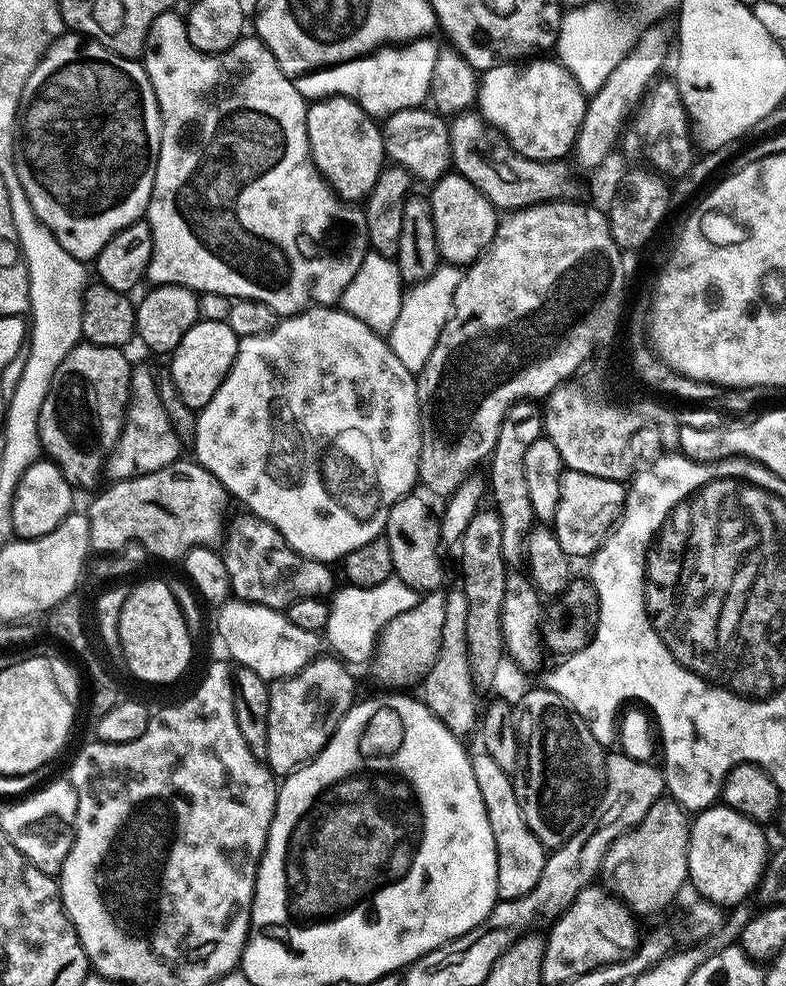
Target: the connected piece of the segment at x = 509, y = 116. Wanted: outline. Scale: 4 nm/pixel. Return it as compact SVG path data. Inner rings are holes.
M540 58L483 69L479 77L478 112L493 129L496 127L501 132L500 136L518 154L534 160L563 161L573 151L588 100L584 91L574 82L572 75L555 59L536 59Z

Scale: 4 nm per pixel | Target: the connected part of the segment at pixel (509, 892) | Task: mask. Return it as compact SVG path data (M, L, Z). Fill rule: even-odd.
M482 750L471 755L471 770L478 782L483 805L494 833L496 861L498 862L497 897L500 900L517 900L524 897L538 884L545 869L548 854L540 839L526 826L521 806L517 800L516 787L511 775L506 773L488 754Z

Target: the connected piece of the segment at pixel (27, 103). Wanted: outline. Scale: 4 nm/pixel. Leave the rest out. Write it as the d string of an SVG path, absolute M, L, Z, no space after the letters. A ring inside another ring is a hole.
M65 34L58 37L48 47L48 53L38 62L34 74L30 74L26 82L26 90L20 99L20 114L16 126L16 169L18 178L22 182L22 190L26 190L26 198L30 198L30 206L34 206L34 214L38 214L38 218L51 230L54 238L62 242L62 250L74 254L74 258L79 260L95 261L102 248L115 235L139 221L147 213L148 203L154 190L154 174L158 166L159 149L160 107L143 63L140 60L122 58L96 40L89 40L79 34Z

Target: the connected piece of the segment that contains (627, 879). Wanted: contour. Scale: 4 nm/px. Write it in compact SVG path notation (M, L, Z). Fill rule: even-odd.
M661 798L646 810L646 818L608 847L598 873L603 887L637 917L660 912L680 892L688 879L690 816L671 798Z

